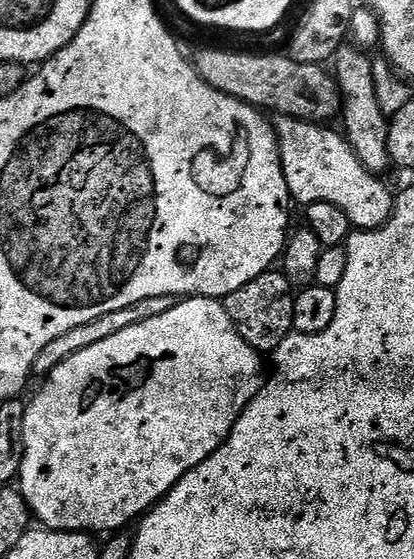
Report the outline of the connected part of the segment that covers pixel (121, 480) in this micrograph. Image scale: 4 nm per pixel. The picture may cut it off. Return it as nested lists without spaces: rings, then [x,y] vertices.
[[[192,296],[190,298],[180,299],[177,306],[173,306],[173,310],[169,310],[165,314],[161,314],[158,318],[149,318],[149,322],[137,322],[137,326],[129,326],[129,330],[121,330],[118,334],[113,334],[109,338],[105,338],[101,342],[96,342],[94,346],[89,346],[86,350],[81,350],[81,354],[73,354],[73,358],[69,358],[65,362],[61,362],[61,366],[57,366],[57,370],[53,370],[42,381],[43,389],[32,398],[31,404],[26,405],[27,413],[25,414],[25,438],[23,439],[23,461],[21,462],[21,470],[19,471],[18,487],[21,489],[23,496],[27,499],[27,505],[31,508],[32,517],[42,527],[49,528],[53,532],[86,532],[88,534],[96,534],[95,532],[107,532],[106,534],[115,534],[123,528],[127,523],[138,521],[140,517],[151,511],[168,492],[176,484],[179,479],[189,470],[193,470],[197,466],[201,466],[201,462],[205,462],[205,458],[209,458],[215,453],[221,445],[229,438],[229,434],[233,430],[233,426],[237,422],[237,418],[245,410],[245,406],[249,406],[249,402],[253,402],[253,398],[258,394],[259,389],[265,383],[265,372],[263,376],[263,364],[260,353],[255,351],[253,346],[249,346],[245,342],[245,338],[241,338],[241,334],[237,334],[235,324],[227,317],[227,312],[223,308],[223,301],[219,298],[210,296]]]

